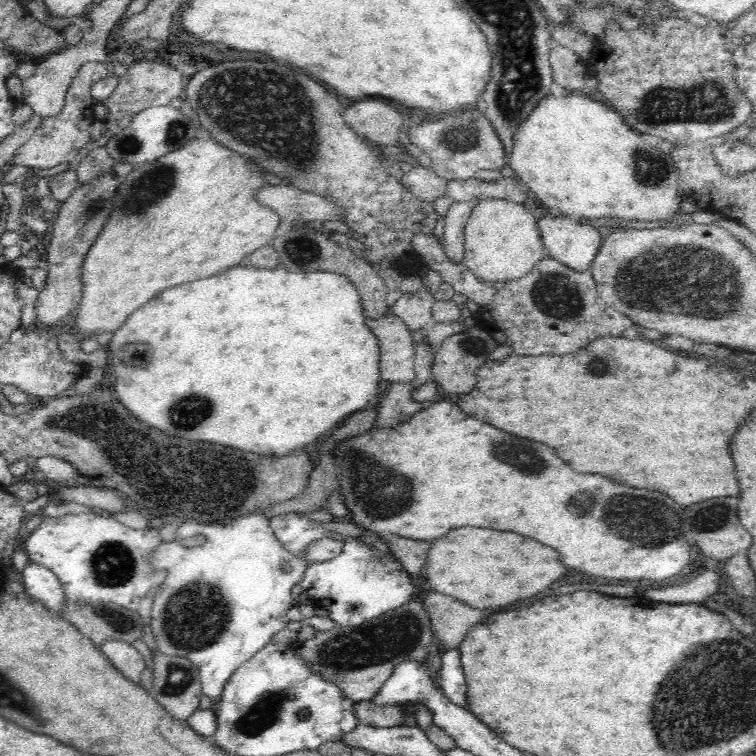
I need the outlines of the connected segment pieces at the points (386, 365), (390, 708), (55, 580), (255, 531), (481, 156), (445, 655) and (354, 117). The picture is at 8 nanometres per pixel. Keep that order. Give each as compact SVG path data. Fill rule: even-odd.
M394 312L377 319L367 318L366 324L380 341L381 379L391 383L414 379L414 338L410 327Z
M369 700L354 703L353 709L359 724L376 728L399 726L405 717L398 706L387 704L381 707Z
M30 558L20 574L22 574L23 584L28 594L60 616L60 608L62 608L66 598L59 578L49 568L32 561Z
M261 512L239 516L234 522L224 526L184 522L178 527L174 540L162 541L151 550L147 562L147 568L152 573L167 573L165 582L153 598L151 627L156 648L164 654L185 658L197 667L203 694L212 698L212 710L216 710L217 700L229 676L256 653L266 649L280 630L299 624L311 625L316 633L336 628L337 623L329 618L316 615L311 619L303 618L299 605L292 598L292 588L301 583L312 564L337 560L343 550L342 539L323 536L308 543L301 555L296 555L284 547L282 541L274 534L268 518ZM282 561L290 563L293 574L286 574L281 570Z
M464 107L462 110L452 110L450 114L424 120L418 126L408 128L410 142L418 147L424 155L430 157L431 169L437 176L450 180L468 180L478 170L499 170L508 165L504 143L488 120L488 116L478 108Z
M459 647L441 651L442 668L440 668L440 672L436 673L436 675L444 695L454 705L466 708L465 694L467 692L467 682L460 652Z
M378 97L354 100L342 112L345 124L354 128L370 144L397 146L403 118L394 106L380 102Z

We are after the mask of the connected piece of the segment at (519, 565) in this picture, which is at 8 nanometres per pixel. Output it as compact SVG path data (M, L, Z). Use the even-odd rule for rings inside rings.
M458 528L456 532L431 542L422 588L450 594L476 610L524 604L524 600L548 590L568 572L558 550L516 532Z

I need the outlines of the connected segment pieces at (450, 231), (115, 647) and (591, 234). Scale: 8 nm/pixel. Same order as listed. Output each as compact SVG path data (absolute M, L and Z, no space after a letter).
M474 198L470 203L454 202L452 206L446 207L442 248L448 260L451 260L454 264L464 263L464 228L471 215L472 209L479 200L480 198Z
M110 638L98 648L124 676L136 683L143 683L142 670L146 664L134 646L124 640Z
M539 212L538 219L538 226L543 237L542 242L548 256L568 265L572 269L578 269L578 271L591 268L592 262L598 256L600 246L604 242L604 238L602 238L602 234L596 226L584 222L581 224L579 218L574 218L574 216L568 214L556 216L551 213L547 214L547 212L544 214Z

